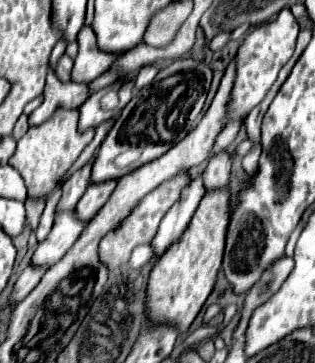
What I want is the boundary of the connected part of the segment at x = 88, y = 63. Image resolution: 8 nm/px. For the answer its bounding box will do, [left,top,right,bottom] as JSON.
[70,26,124,82]

